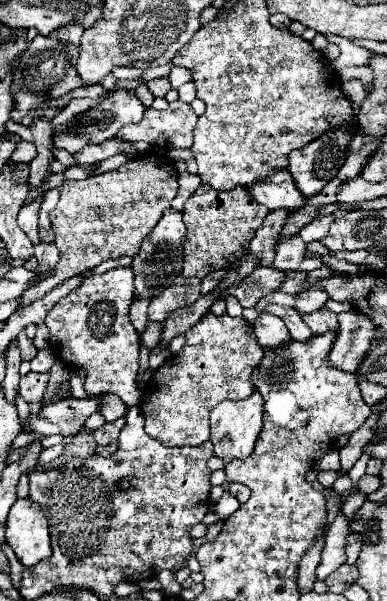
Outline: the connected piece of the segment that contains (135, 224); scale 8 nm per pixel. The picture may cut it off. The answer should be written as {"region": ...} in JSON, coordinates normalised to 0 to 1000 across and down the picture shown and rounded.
{"region":[[[398,253],[362,256],[362,260],[341,263],[336,270],[326,270],[320,276],[310,276],[305,283],[289,283],[289,286],[274,286],[274,290],[258,290],[258,293],[238,293],[238,296],[222,296],[222,300],[171,300],[171,303],[160,303],[150,343],[129,356],[134,383],[140,383],[140,393],[145,393],[140,406],[155,416],[155,436],[150,436],[134,459],[124,459],[114,469],[72,479],[57,489],[57,506],[47,509],[47,516],[62,516],[67,506],[78,506],[83,499],[98,499],[114,489],[124,489],[160,466],[171,466],[191,456],[207,456],[217,449],[238,449],[253,439],[264,439],[269,433],[289,433],[289,429],[310,429],[310,426],[346,426],[351,416],[362,416],[362,403],[393,386],[393,379],[413,366],[419,353],[439,343],[444,329],[455,326],[455,316],[460,316],[455,280],[444,273],[419,270],[419,263]]]}

